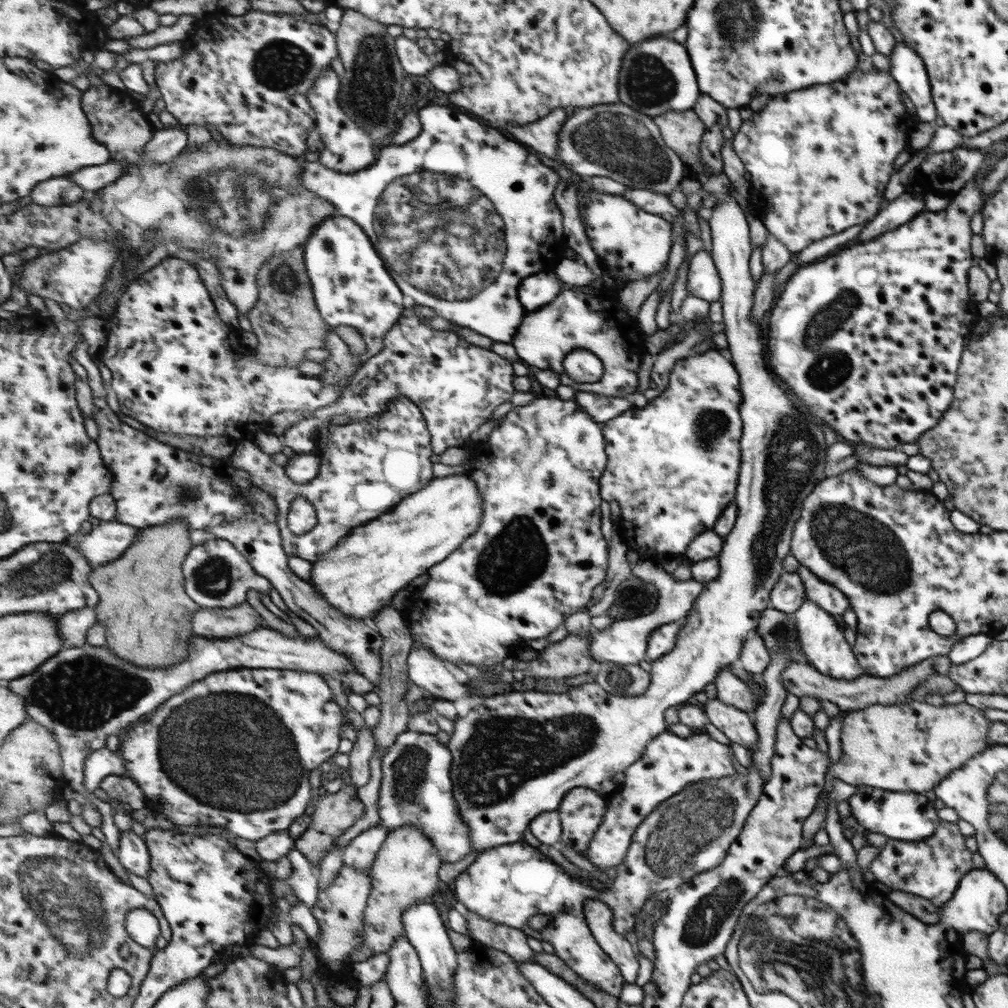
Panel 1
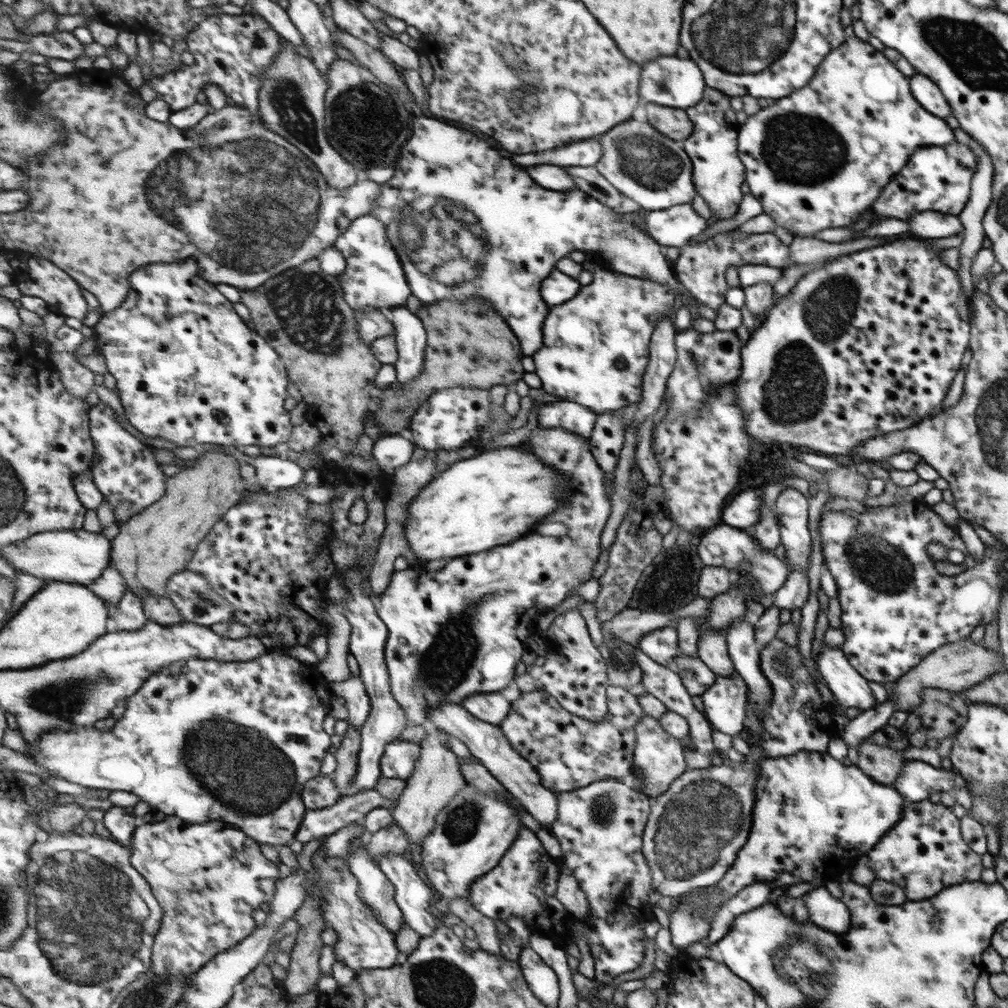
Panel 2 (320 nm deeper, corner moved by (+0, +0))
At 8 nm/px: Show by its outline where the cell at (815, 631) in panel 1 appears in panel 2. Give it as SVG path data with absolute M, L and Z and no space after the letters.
M825 644L821 653L817 655L817 670L827 684L827 688L832 692L832 696L837 702L850 712L862 712L871 709L876 700L870 693L871 689L868 680L865 680L850 664L840 648L830 648Z

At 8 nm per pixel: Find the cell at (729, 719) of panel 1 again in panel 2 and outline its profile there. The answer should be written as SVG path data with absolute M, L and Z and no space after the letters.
M737 671L726 677L715 675L714 683L700 694L704 715L717 730L729 736L739 734L745 726L747 693Z

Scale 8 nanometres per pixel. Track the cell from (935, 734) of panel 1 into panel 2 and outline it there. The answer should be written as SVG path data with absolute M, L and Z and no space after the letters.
M863 741L858 745L858 755L854 765L857 768L862 769L862 771L871 778L871 780L875 780L882 785L891 786L897 778L897 775L900 773L903 763L907 762L907 760L901 757L901 753L904 749L906 748L902 748L902 750L895 750L888 746L877 746L876 744Z

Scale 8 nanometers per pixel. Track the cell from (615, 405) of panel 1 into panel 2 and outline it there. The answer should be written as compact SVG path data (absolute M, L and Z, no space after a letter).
M563 401L544 405L539 410L539 424L543 428L563 428L577 436L588 438L597 416L581 404Z

